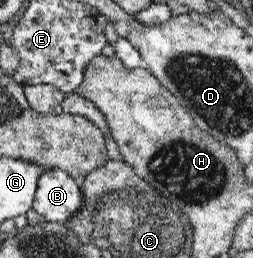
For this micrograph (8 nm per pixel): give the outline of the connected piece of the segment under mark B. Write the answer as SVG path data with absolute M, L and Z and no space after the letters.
M45 169L39 174L33 210L52 223L69 220L82 206L82 193L77 180L65 170Z

